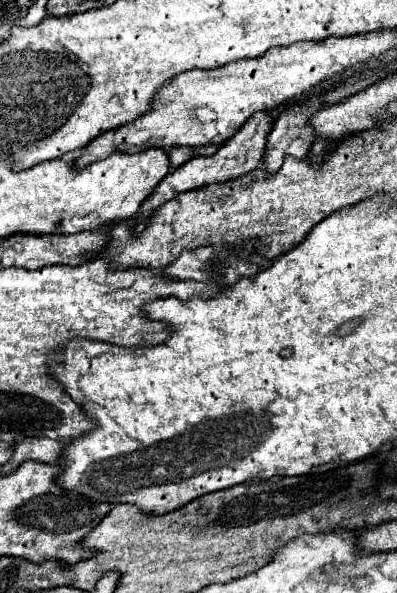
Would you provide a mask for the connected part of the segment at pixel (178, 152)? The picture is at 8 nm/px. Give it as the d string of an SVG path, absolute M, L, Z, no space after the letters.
M204 145L204 147L172 147L168 151L168 157L170 157L172 167L180 167L180 165L184 165L188 159L192 159L196 155L214 155L216 151L218 151L218 147L214 147L214 145Z

